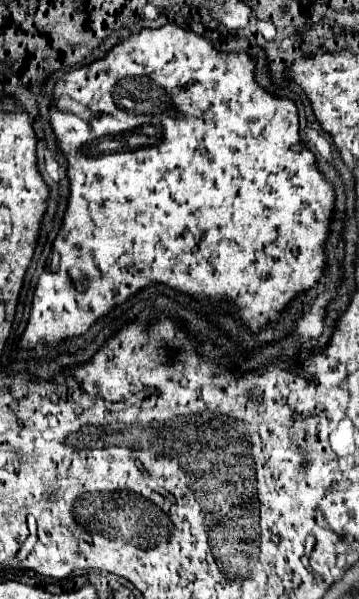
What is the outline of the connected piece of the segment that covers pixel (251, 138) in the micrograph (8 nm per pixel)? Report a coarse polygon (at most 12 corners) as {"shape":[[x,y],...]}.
{"shape":[[177,24],[55,84],[71,198],[21,348],[151,282],[255,336],[335,196]]}

